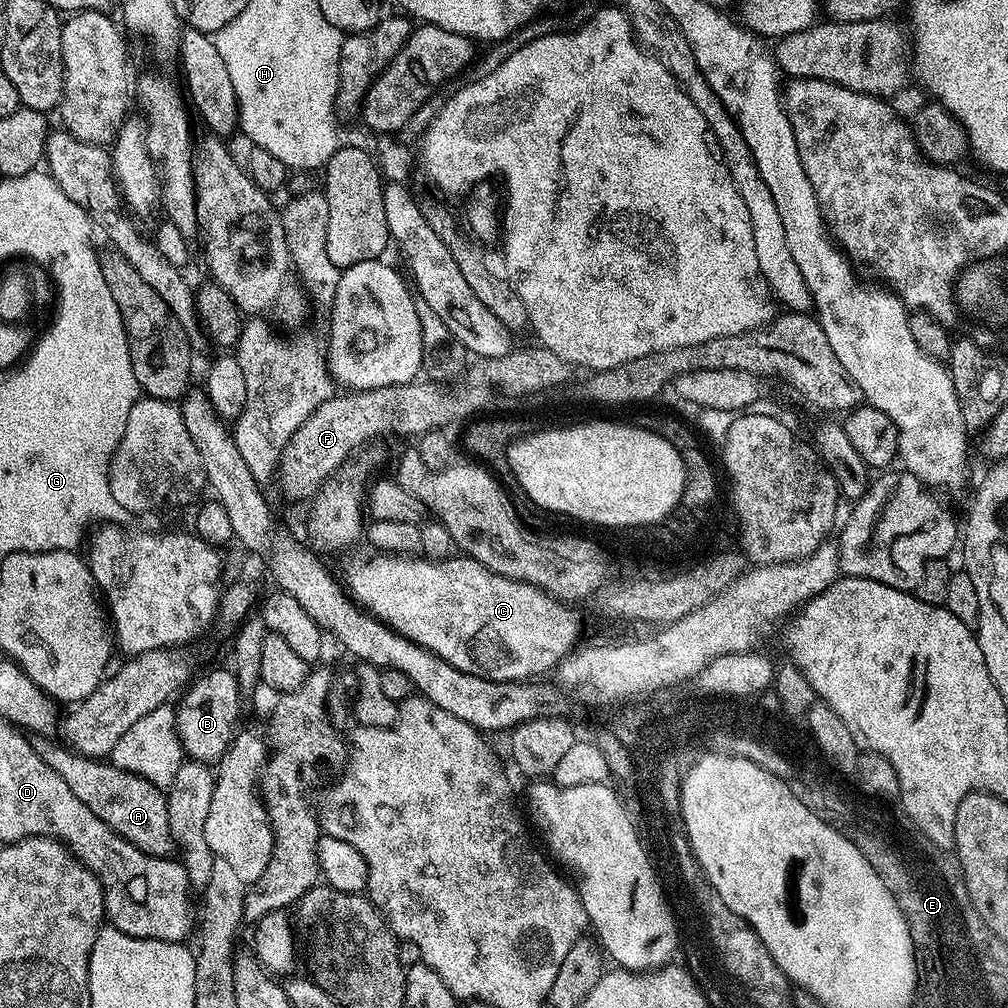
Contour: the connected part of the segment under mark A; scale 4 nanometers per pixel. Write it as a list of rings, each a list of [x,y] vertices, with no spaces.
[[[48,738],[37,739],[34,744],[37,754],[52,767],[58,778],[62,778],[62,782],[66,782],[66,786],[70,786],[70,790],[74,790],[74,795],[92,813],[98,814],[98,818],[102,818],[102,822],[110,826],[110,830],[151,856],[168,858],[173,855],[168,798],[161,788],[138,774],[114,767],[111,762],[82,756],[61,743],[51,744],[52,742]]]

